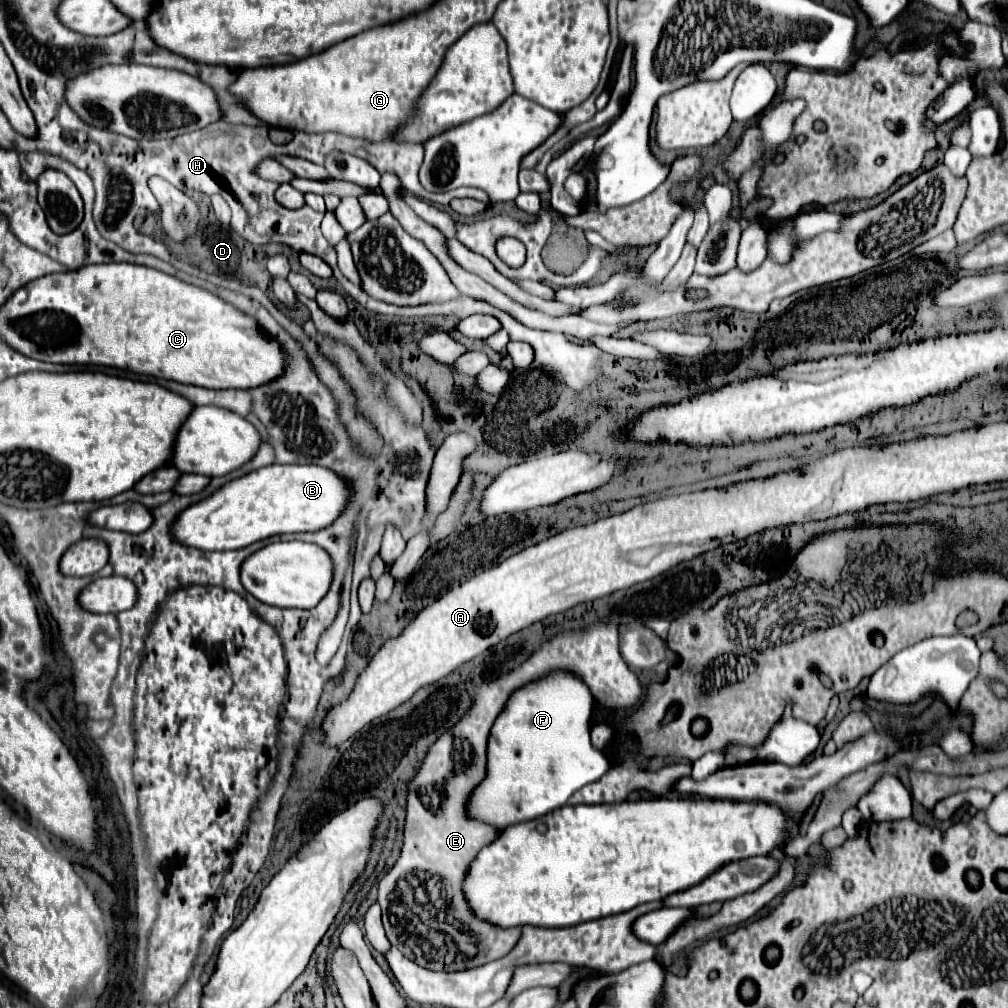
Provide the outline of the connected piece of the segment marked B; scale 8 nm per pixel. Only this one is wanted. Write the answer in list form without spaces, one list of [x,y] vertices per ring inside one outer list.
[[[269,465],[235,481],[225,483],[211,497],[187,507],[173,525],[173,535],[179,543],[205,551],[229,551],[243,549],[255,541],[283,533],[305,533],[329,527],[347,507],[351,497],[351,483],[339,473],[319,465]]]

